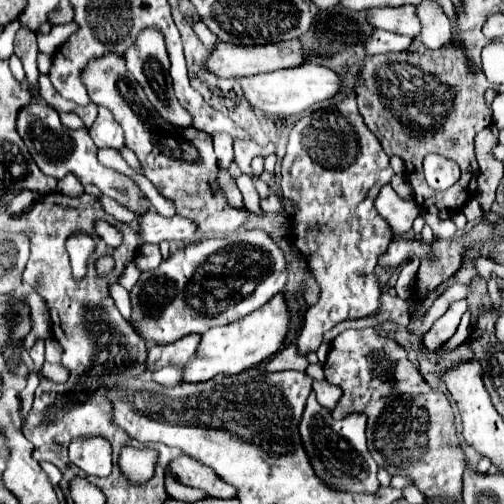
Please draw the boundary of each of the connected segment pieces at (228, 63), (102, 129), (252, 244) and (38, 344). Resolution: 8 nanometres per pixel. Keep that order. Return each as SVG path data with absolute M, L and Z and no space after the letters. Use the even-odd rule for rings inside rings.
M217 41L211 55L205 59L205 69L217 77L247 77L263 71L279 71L283 67L297 67L303 63L303 47L299 41L267 43L267 45L235 45Z
M99 109L99 115L93 127L89 129L89 135L97 147L113 147L113 149L123 147L123 129L119 127L119 123L115 123L111 111L107 109Z
M239 231L235 239L203 239L201 243L187 245L163 261L157 269L141 273L139 281L131 289L131 317L127 323L139 333L145 343L169 345L185 335L227 325L247 317L257 307L263 307L273 295L277 295L287 281L285 259L281 249L263 231Z
M37 339L35 341L35 345L33 345L33 349L31 349L31 359L33 359L33 365L35 365L35 369L37 371L41 371L41 367L43 367L43 361L45 361L45 357L43 357L43 353L45 353L45 343L43 343L43 339Z

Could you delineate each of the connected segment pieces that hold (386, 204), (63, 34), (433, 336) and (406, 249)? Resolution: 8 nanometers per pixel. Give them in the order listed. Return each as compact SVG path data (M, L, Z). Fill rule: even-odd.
M385 185L377 199L375 199L375 207L377 211L383 215L383 219L387 219L393 235L403 235L403 233L409 233L411 231L411 225L413 221L417 219L417 215L421 213L419 205L409 199L401 199L391 185Z
M72 21L68 24L52 27L48 34L41 34L36 31L37 45L40 52L51 55L70 35L77 32L78 25Z
M465 299L453 303L453 305L449 307L449 311L435 321L435 325L431 327L431 331L425 335L423 345L425 345L427 349L431 349L431 351L435 351L437 347L441 347L449 337L455 335L455 331L457 331L457 327L459 327L459 321L461 321L461 315L463 315L467 309L469 309L469 305L467 305Z
M399 237L393 239L383 255L379 255L379 265L381 267L399 267L401 263L409 259L421 259L421 257L431 257L431 247L421 245L419 237Z

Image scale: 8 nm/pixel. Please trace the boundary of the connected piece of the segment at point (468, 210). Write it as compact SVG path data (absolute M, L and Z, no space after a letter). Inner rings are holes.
M469 199L461 209L463 209L463 213L465 213L465 217L469 221L473 221L473 219L477 219L477 217L483 215L483 209L481 209L481 205L479 205L477 199Z

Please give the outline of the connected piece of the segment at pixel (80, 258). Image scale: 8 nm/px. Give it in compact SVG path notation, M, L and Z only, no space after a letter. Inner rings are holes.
M75 231L67 237L67 253L71 257L72 275L75 281L80 281L86 275L87 265L91 263L97 243L91 233L85 231Z

